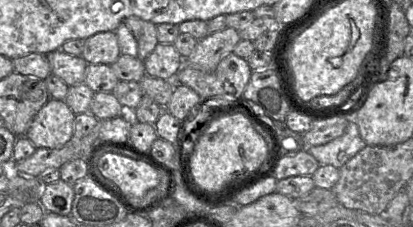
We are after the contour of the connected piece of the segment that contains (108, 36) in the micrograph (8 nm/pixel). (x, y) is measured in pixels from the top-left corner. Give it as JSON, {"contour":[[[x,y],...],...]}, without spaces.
{"contour":[[[105,31],[84,40],[81,57],[88,64],[111,65],[120,55],[115,31]]]}

